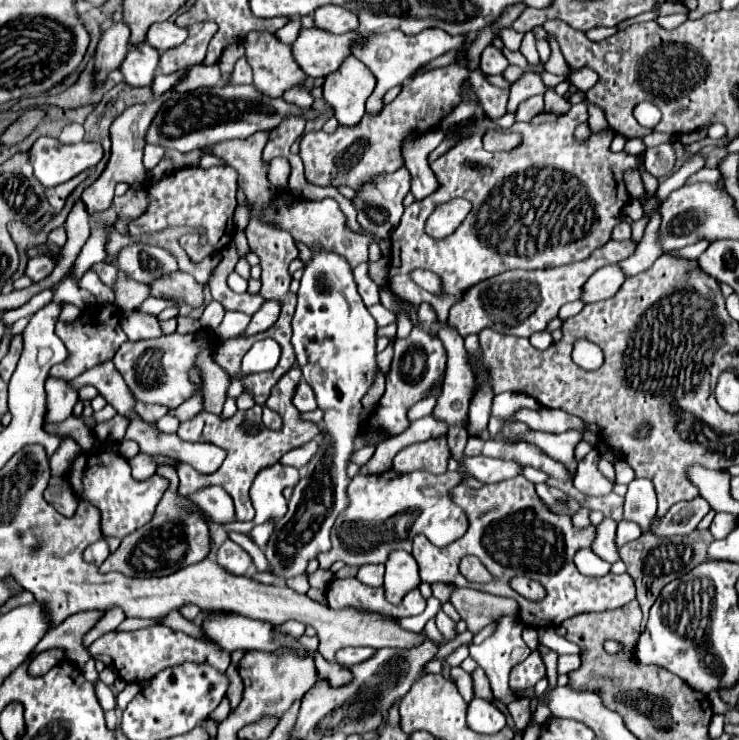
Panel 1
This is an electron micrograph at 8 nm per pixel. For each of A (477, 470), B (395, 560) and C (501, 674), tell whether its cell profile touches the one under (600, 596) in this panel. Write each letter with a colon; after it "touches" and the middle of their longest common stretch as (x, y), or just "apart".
A: touches (502, 479)
B: touches (417, 565)
C: touches (520, 621)

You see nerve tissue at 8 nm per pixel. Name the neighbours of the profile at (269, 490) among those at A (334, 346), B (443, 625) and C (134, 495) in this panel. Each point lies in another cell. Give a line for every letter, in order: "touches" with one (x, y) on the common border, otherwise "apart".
A: touches (283, 514)
B: apart
C: apart

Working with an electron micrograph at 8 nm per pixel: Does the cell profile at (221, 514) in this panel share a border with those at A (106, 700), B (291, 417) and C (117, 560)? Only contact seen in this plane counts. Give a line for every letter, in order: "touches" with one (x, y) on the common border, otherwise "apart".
A: apart
B: touches (222, 490)
C: touches (196, 506)

